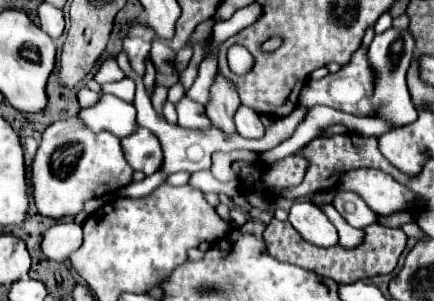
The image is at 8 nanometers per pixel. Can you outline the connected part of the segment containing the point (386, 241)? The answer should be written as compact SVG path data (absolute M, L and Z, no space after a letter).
M272 217L272 221L268 223L268 227L264 231L264 241L266 241L266 247L268 247L270 255L280 259L280 261L288 261L288 263L306 267L306 269L310 269L310 271L314 271L322 277L334 279L336 283L354 283L356 279L368 279L368 277L374 277L374 275L392 273L396 263L398 263L400 253L406 247L406 239L408 239L402 229L382 227L380 223L374 223L374 225L366 227L364 231L366 231L366 239L356 249L344 249L340 245L330 247L330 249L320 249L320 247L314 247L314 245L306 243L296 233L296 229L292 229L290 221L278 221L276 217Z

